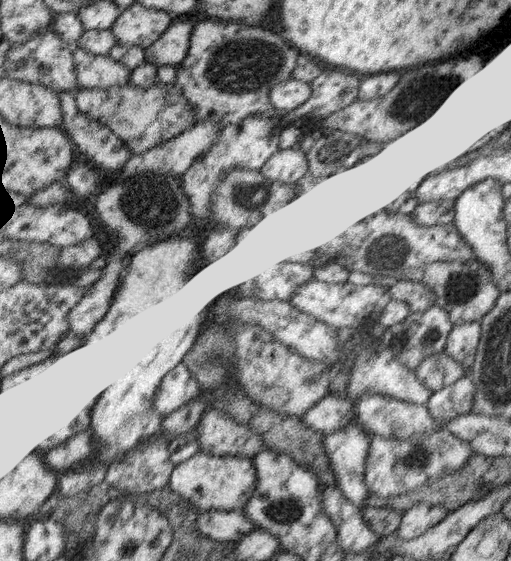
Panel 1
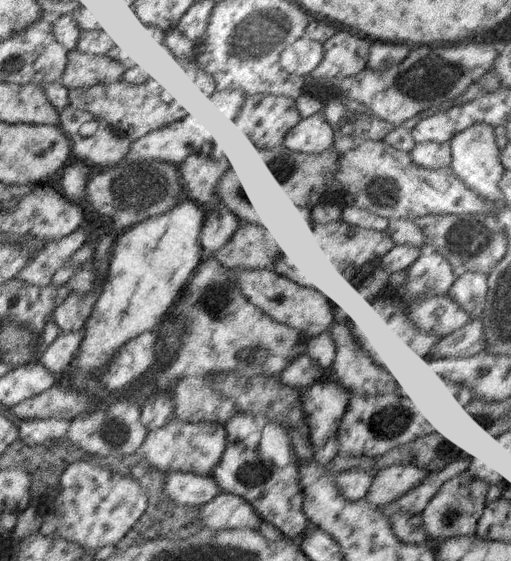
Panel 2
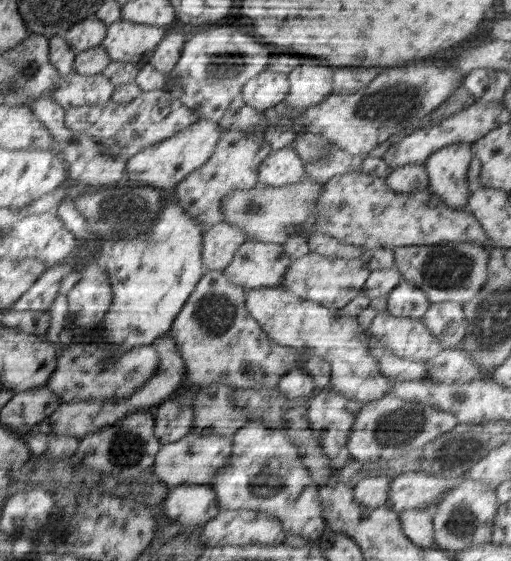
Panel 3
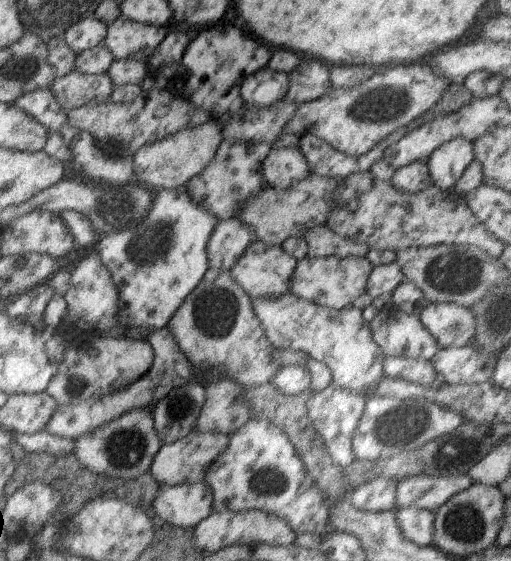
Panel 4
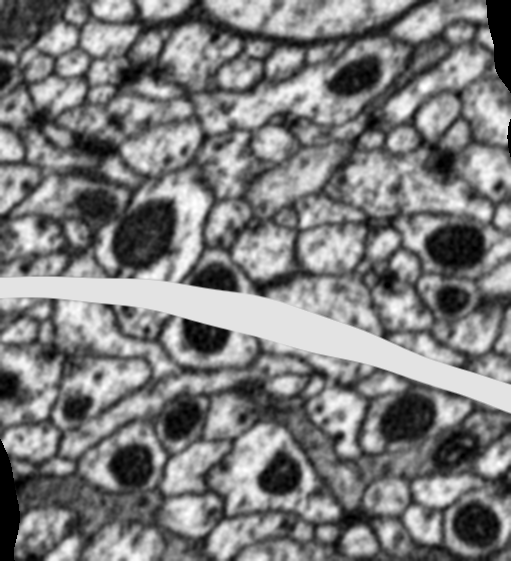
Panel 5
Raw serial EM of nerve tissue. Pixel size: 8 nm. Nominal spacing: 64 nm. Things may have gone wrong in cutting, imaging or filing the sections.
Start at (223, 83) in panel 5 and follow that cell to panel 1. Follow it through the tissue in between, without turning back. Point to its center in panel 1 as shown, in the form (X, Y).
(288, 96)

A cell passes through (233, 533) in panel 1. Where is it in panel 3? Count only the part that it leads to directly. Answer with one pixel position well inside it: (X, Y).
(194, 506)

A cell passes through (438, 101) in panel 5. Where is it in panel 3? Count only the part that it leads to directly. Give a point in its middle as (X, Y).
(447, 169)

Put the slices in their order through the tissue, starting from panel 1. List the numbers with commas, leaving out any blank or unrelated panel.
1, 2, 3, 4, 5

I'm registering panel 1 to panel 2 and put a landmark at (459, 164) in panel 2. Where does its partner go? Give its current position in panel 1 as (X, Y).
(462, 217)

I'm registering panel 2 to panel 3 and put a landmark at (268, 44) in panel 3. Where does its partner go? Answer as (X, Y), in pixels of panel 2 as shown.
(305, 10)

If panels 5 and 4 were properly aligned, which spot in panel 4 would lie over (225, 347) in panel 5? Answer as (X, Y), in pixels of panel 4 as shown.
(231, 333)

